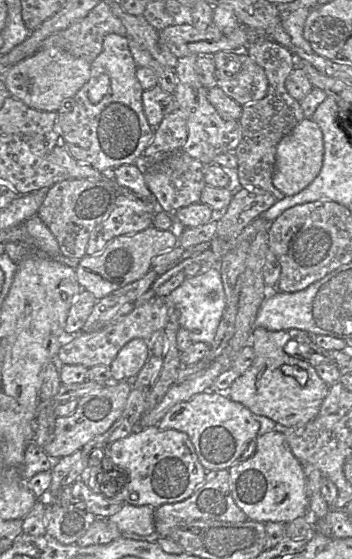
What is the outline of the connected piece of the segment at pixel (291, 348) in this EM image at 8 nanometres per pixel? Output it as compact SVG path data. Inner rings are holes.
M290 329L287 331L291 340L284 346L286 354L304 360L313 367L322 363L333 362L327 356L328 351L316 345L314 341L316 335L310 335L299 329Z

